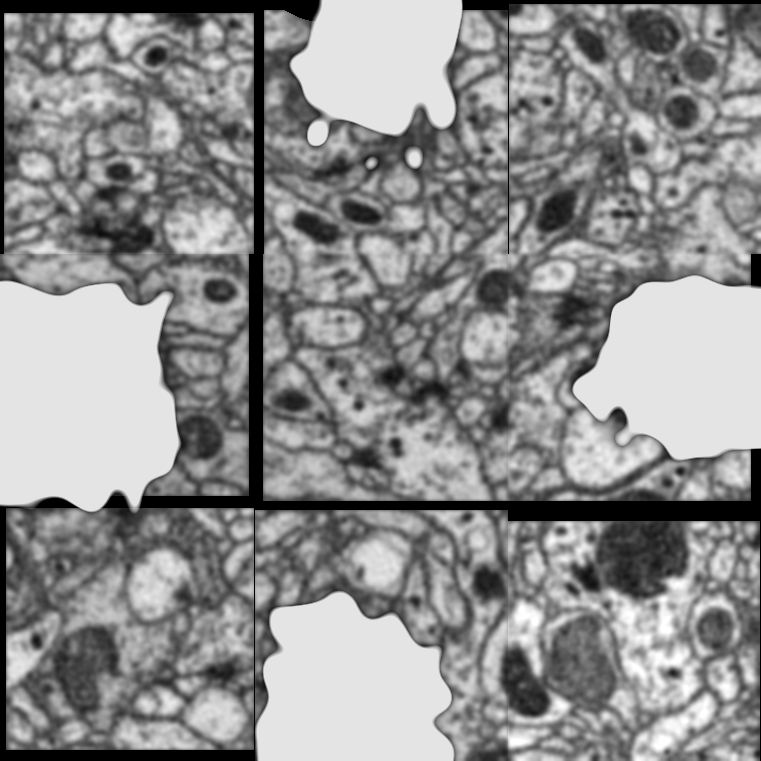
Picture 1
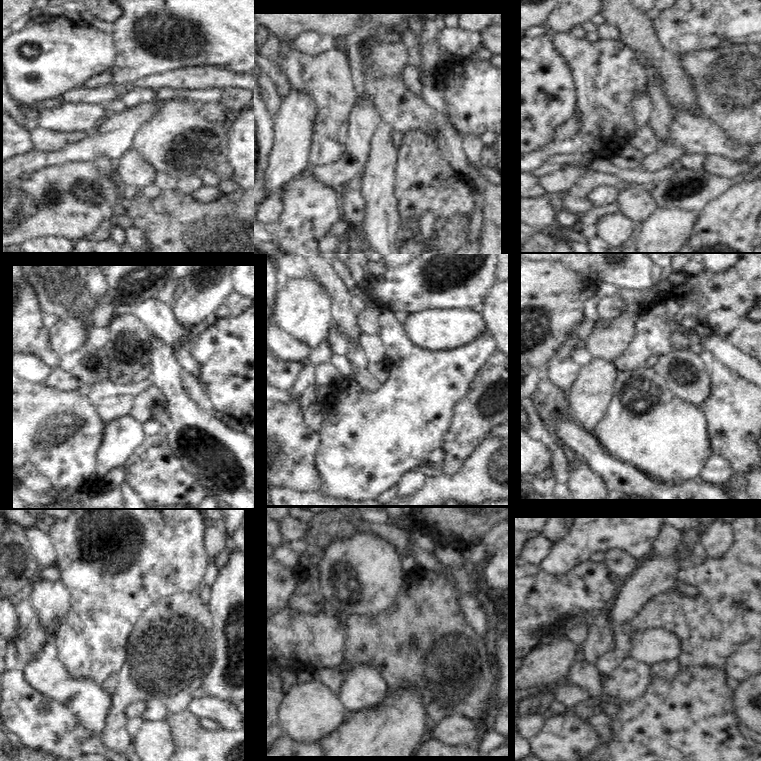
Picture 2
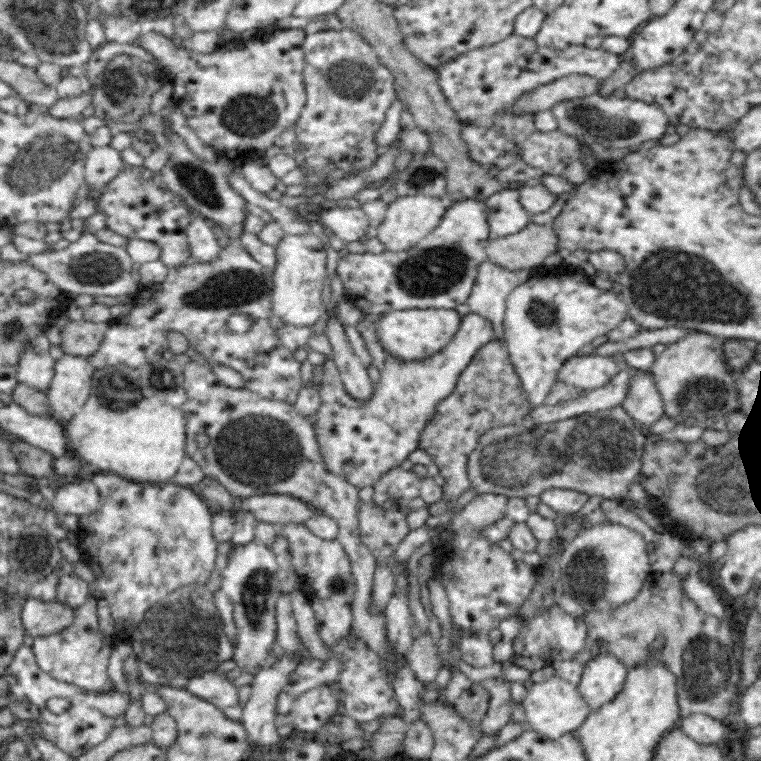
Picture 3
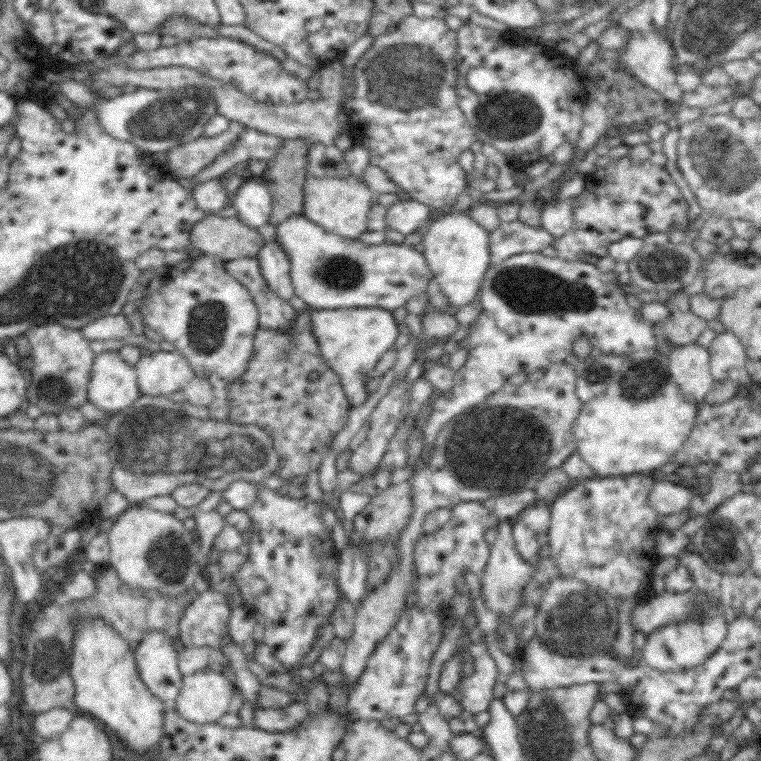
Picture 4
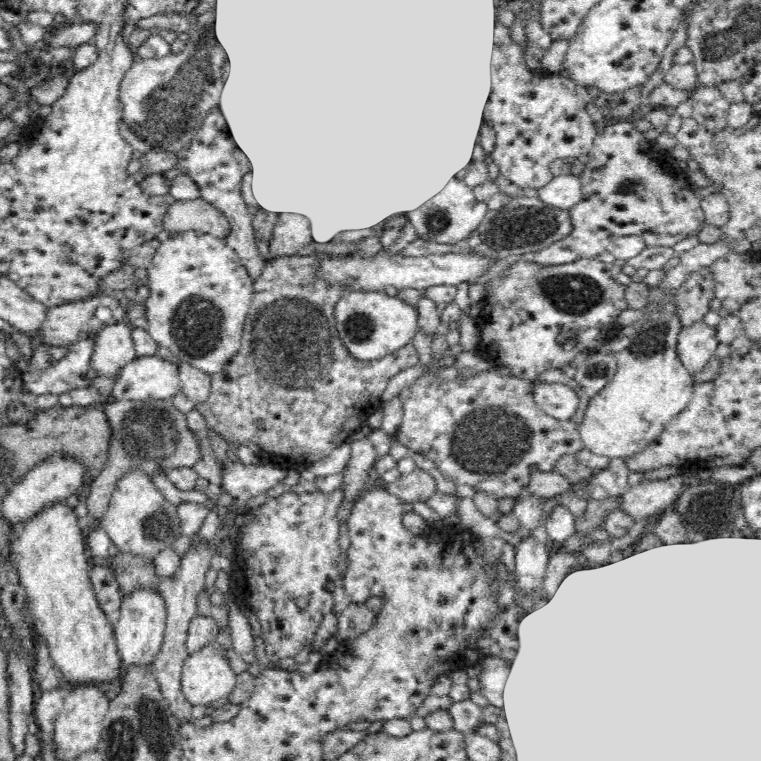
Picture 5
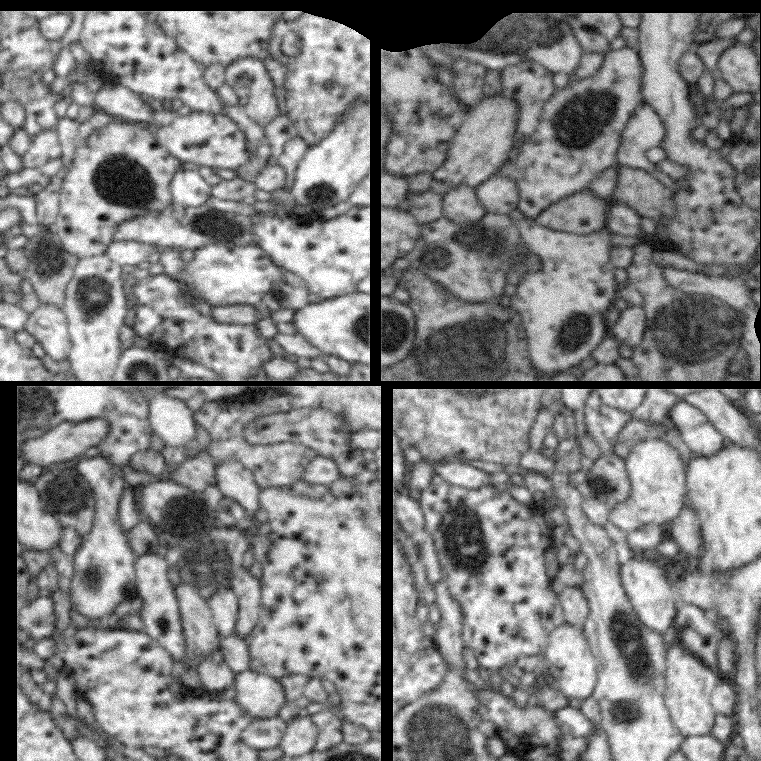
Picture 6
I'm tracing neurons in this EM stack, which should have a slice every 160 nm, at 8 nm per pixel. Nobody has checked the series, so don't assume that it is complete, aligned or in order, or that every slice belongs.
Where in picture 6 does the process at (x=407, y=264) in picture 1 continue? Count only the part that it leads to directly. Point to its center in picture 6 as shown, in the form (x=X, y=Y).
(x=481, y=145)

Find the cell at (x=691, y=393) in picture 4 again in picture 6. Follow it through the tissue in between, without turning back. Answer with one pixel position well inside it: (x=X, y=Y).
(x=45, y=325)

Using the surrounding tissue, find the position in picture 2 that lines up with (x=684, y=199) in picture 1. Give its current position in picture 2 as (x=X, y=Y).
(x=89, y=460)

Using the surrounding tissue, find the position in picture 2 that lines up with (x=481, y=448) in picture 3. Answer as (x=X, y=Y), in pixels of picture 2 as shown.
(x=494, y=445)

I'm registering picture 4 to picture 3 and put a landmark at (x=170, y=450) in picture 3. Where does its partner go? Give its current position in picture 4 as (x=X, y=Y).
(x=590, y=450)

